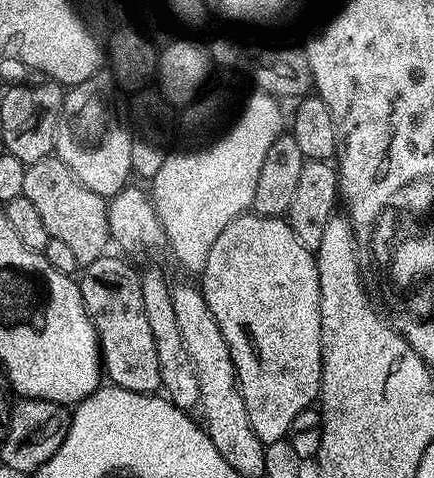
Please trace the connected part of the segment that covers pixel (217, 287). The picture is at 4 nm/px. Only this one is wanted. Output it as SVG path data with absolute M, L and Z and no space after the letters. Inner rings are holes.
M246 214L235 218L235 222L231 222L231 226L227 226L227 230L223 230L223 234L219 234L219 238L215 238L215 246L211 246L211 254L207 254L207 266L199 274L199 287L203 298L207 302L207 306L211 310L211 314L215 318L215 322L219 326L219 330L223 334L223 338L227 342L227 346L231 350L231 358L233 365L237 371L237 385L243 394L243 406L247 406L247 418L251 418L251 430L255 430L255 434L261 439L262 444L267 445L276 440L283 440L288 437L291 422L295 422L298 414L303 414L303 410L314 407L318 403L321 395L321 331L319 330L319 270L317 269L317 257L314 253L307 250L307 246L303 246L303 242L299 242L299 238L295 238L295 230L291 230L288 219L280 216L259 216L256 214Z

